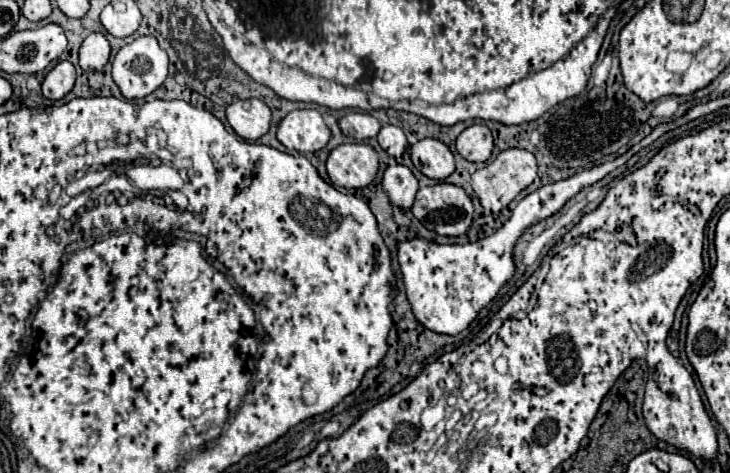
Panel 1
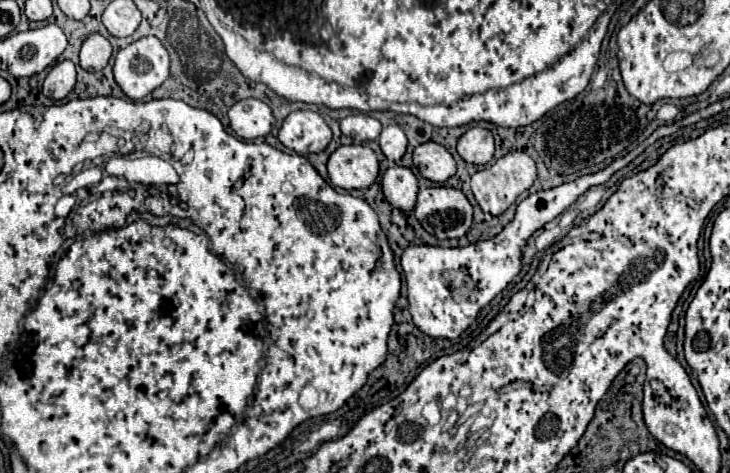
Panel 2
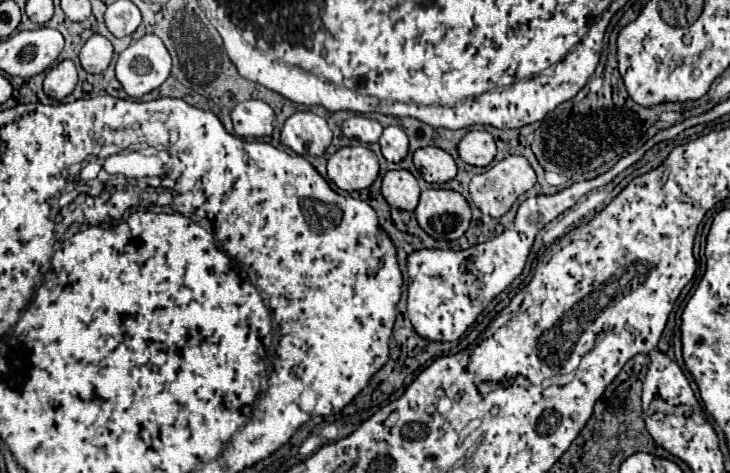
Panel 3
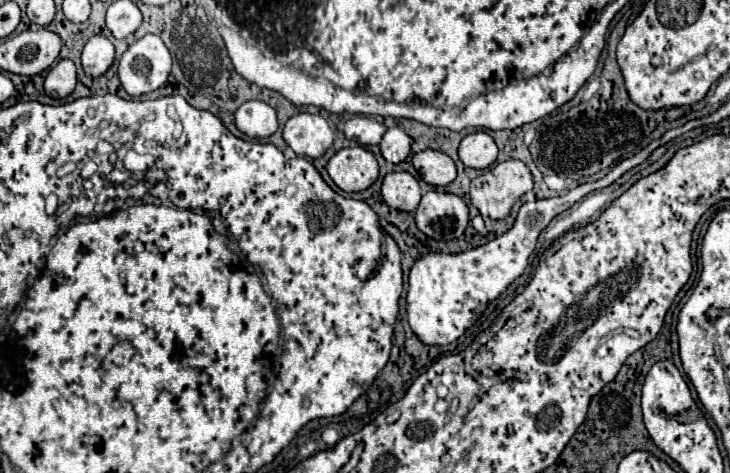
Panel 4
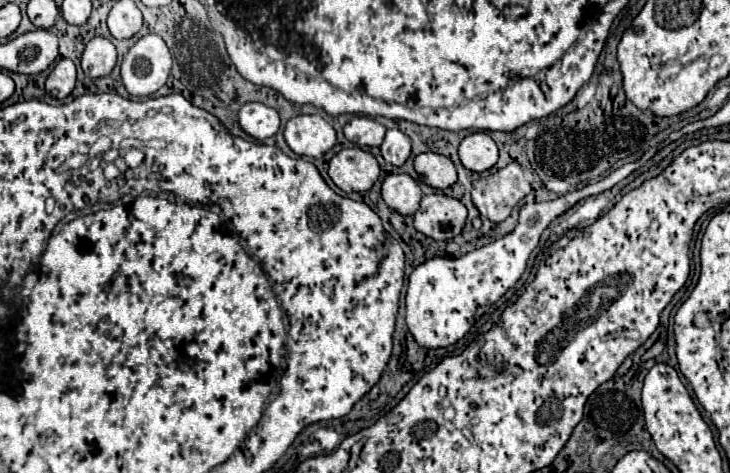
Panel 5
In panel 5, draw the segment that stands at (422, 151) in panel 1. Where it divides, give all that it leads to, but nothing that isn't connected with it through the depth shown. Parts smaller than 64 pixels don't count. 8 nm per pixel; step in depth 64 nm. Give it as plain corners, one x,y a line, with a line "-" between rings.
426,152
414,158
414,168
420,180
436,190
446,190
456,182
456,168
450,158
434,152

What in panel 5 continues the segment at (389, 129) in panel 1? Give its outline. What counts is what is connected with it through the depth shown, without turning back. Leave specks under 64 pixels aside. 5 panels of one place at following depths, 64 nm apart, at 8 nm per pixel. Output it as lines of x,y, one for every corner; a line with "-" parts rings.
398,128
388,130
380,150
382,150
382,156
388,164
402,166
410,156
410,138
404,132
400,132

